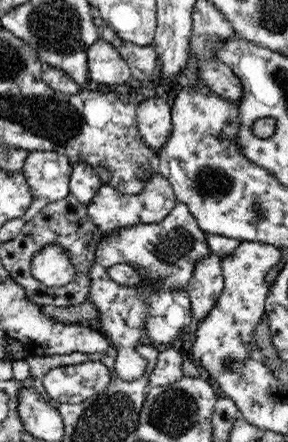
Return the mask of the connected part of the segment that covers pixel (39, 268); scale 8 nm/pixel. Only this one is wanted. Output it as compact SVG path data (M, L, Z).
M46 244L30 262L31 274L48 287L68 285L76 277L76 266L60 244Z

